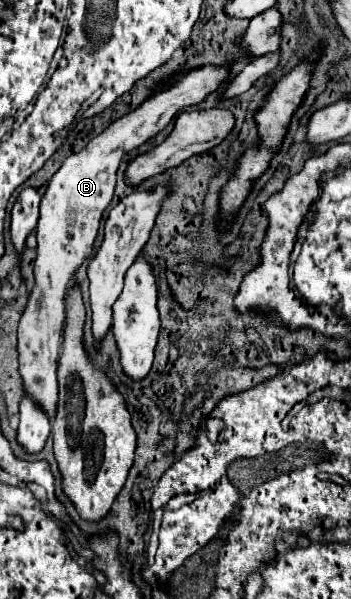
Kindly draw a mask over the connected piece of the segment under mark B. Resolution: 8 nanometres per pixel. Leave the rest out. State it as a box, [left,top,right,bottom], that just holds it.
[19,66,227,422]

